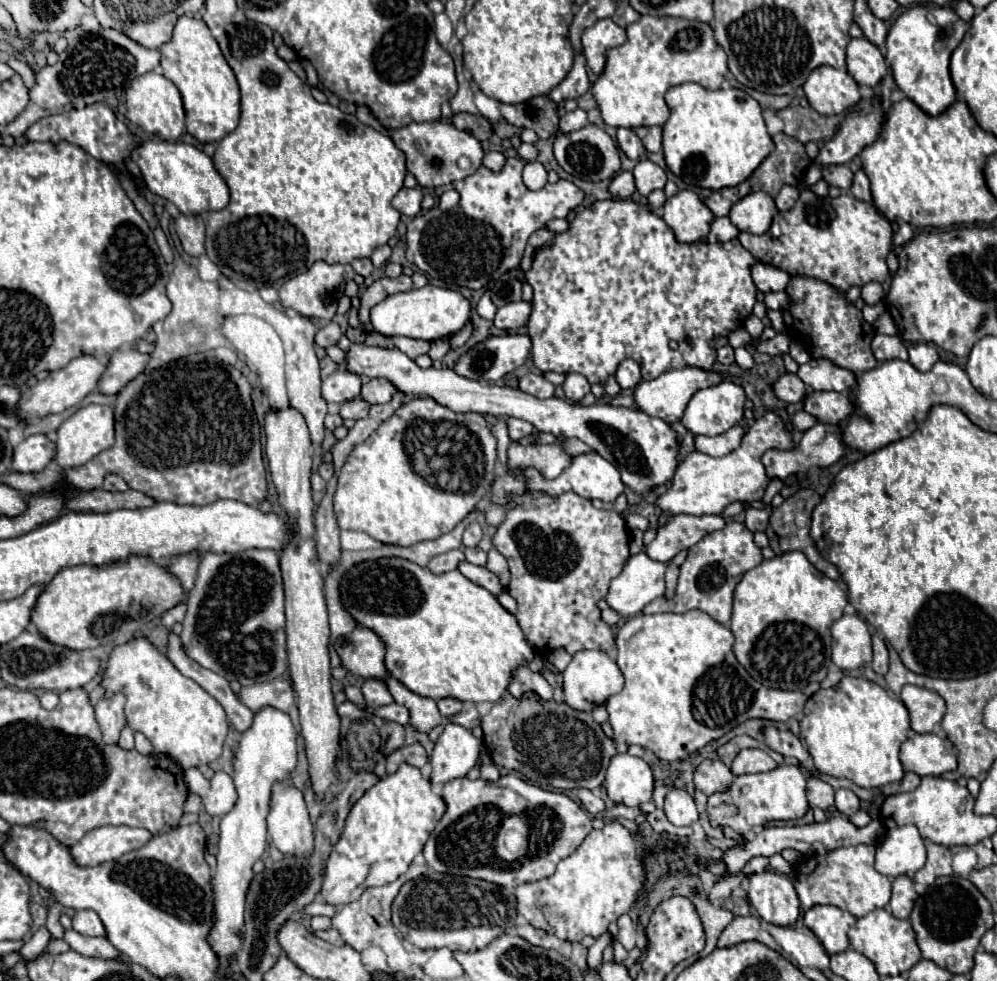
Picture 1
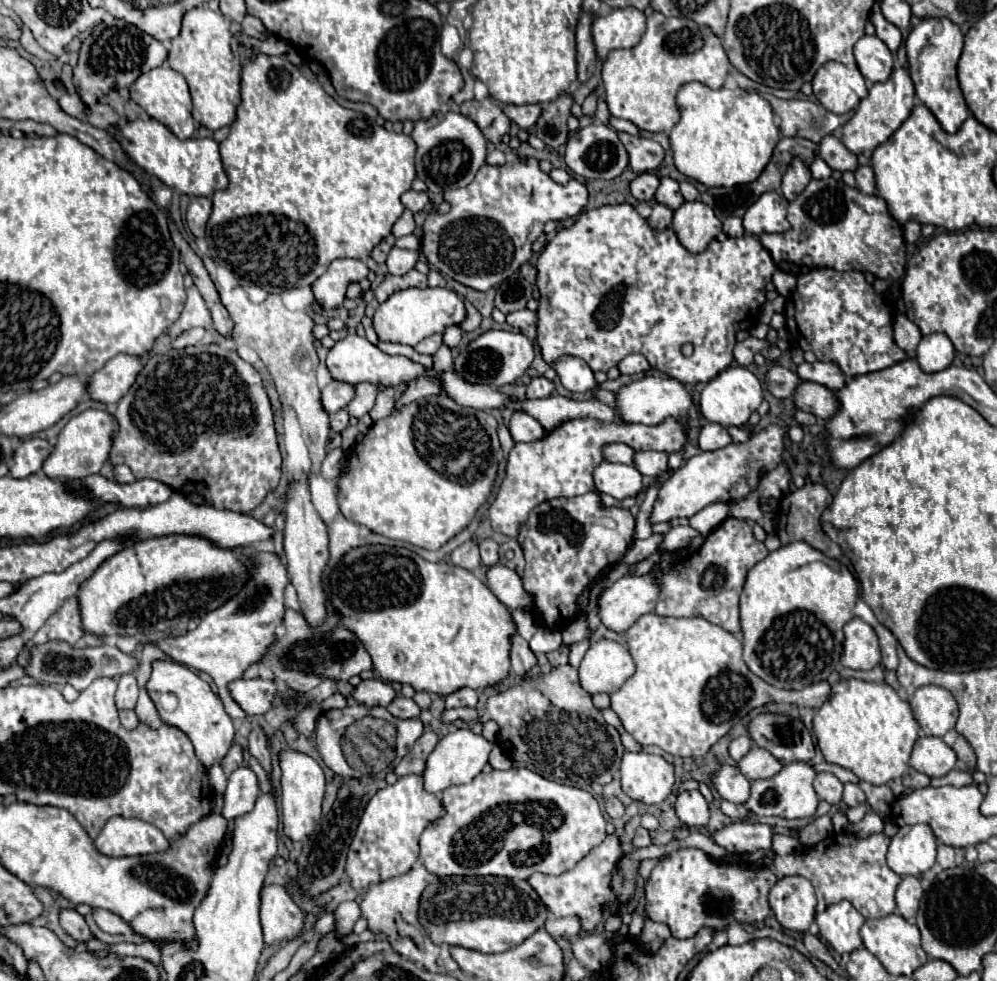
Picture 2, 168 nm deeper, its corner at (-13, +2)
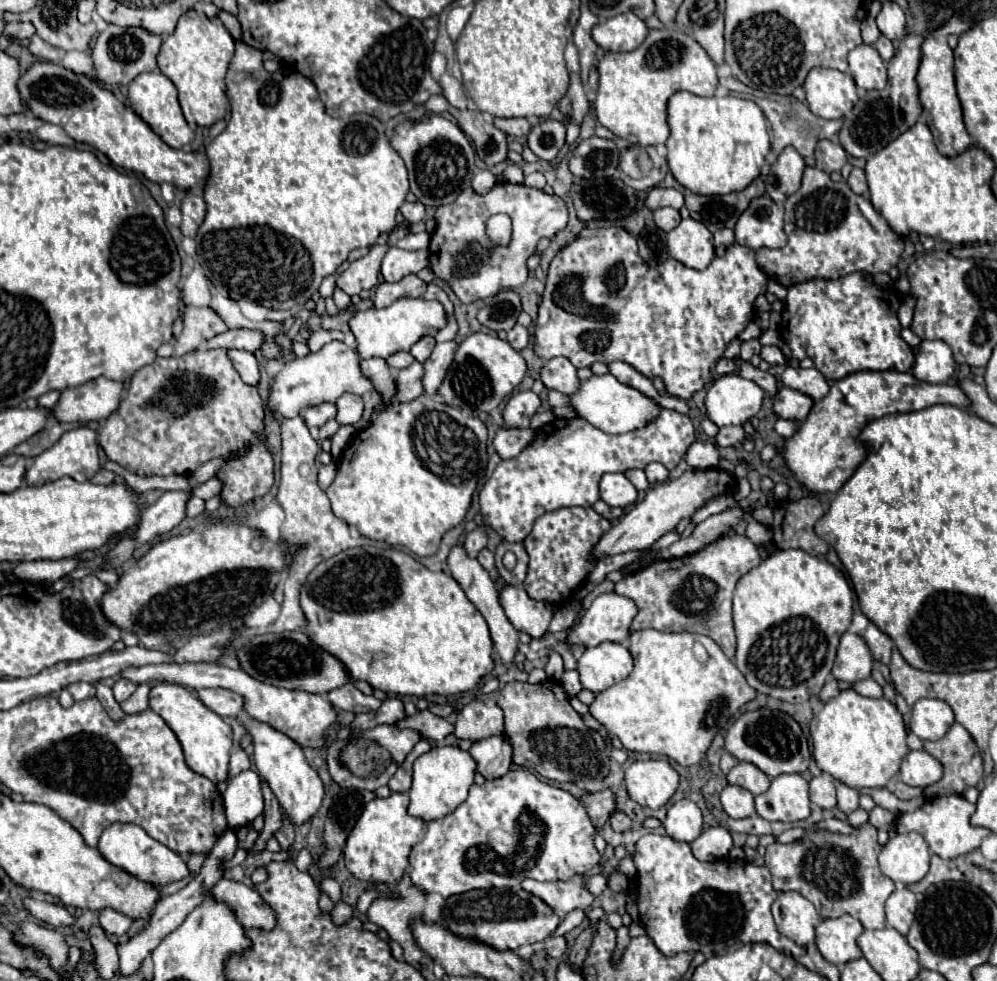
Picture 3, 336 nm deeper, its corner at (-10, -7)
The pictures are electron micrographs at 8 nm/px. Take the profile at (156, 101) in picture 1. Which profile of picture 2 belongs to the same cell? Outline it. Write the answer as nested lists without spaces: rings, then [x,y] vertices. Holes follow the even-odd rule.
[[[166,64],[152,68],[152,70],[148,70],[148,72],[144,72],[136,78],[134,86],[130,88],[130,96],[148,116],[156,118],[166,128],[170,128],[176,138],[186,140],[194,134],[194,120],[192,120],[192,114],[190,114],[190,106],[192,106],[190,92],[188,92],[188,84],[186,84],[186,80],[180,72],[168,68]]]

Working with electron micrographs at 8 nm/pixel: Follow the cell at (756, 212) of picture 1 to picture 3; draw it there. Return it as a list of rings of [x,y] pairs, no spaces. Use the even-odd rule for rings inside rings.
[[[763,195],[751,201],[735,225],[735,241],[753,249],[785,247],[787,235],[783,231],[783,207],[771,197]]]

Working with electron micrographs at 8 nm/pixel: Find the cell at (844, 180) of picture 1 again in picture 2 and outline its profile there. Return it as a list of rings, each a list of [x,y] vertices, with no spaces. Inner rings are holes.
[[[826,136],[822,138],[822,142],[818,144],[820,148],[820,158],[824,158],[824,162],[832,168],[832,170],[840,170],[840,172],[846,172],[846,170],[856,170],[858,162],[856,162],[856,156],[850,154],[850,150],[846,150],[846,146],[842,144],[840,138],[836,136]]]

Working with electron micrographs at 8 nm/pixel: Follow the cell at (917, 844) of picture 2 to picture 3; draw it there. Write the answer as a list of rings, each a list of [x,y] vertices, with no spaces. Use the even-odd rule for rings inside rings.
[[[919,833],[895,835],[879,855],[881,873],[895,883],[911,885],[921,881],[929,871],[929,847]]]

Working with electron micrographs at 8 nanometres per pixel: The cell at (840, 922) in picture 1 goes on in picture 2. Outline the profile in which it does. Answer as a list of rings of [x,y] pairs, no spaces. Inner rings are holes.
[[[842,900],[828,906],[816,916],[816,924],[820,926],[820,938],[824,938],[838,954],[850,954],[862,948],[858,930],[864,924],[864,916],[850,902]]]

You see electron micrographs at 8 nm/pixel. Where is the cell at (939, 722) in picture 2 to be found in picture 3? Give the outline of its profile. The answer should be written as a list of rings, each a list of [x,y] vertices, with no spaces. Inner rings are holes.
[[[919,699],[913,705],[909,729],[921,741],[937,741],[951,729],[953,723],[955,723],[953,709],[945,701],[941,701],[941,699]]]

